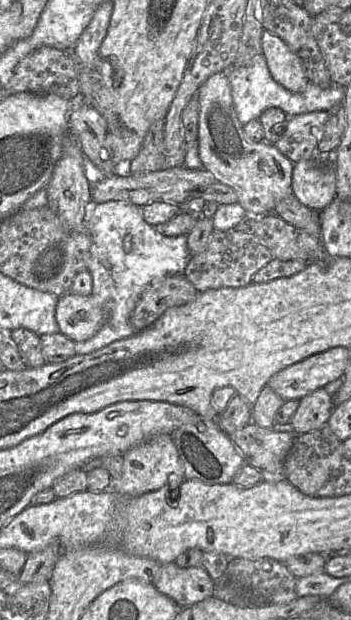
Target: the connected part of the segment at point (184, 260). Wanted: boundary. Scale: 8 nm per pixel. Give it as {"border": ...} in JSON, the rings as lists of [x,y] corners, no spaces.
{"border":[[[119,201],[91,206],[87,229],[92,237],[88,271],[93,278],[92,296],[105,312],[105,321],[90,339],[75,342],[77,355],[85,355],[135,334],[130,317],[143,292],[156,280],[168,275],[184,274],[190,260],[188,234],[163,235],[145,221],[142,207]]]}

